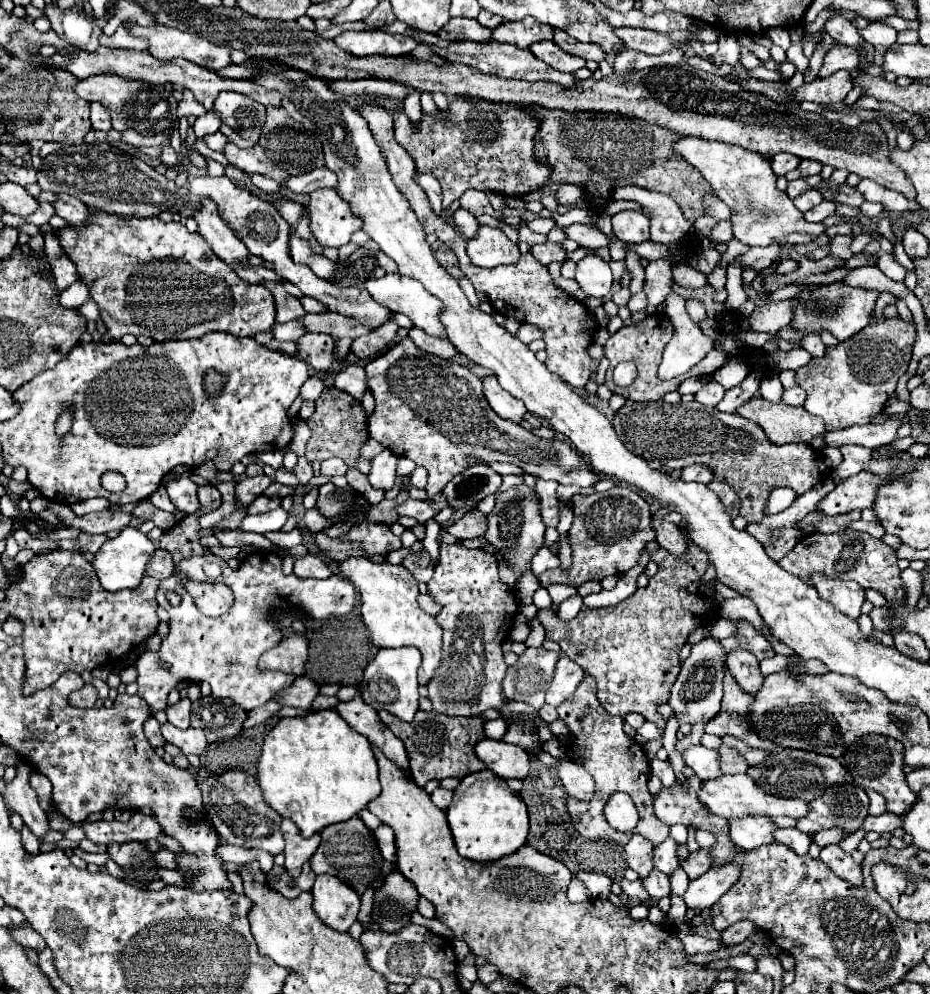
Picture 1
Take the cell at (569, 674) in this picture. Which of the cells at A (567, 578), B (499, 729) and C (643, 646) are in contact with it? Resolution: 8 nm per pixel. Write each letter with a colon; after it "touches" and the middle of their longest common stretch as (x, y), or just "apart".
A: apart
B: apart
C: touches (579, 665)

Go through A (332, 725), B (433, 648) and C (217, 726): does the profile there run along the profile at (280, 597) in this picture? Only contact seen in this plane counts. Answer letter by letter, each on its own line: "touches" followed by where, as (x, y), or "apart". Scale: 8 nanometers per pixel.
A: apart
B: touches (353, 586)
C: touches (230, 702)

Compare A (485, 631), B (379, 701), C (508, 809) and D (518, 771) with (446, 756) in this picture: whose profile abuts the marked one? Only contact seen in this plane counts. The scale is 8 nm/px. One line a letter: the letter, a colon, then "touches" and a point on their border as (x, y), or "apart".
A: touches (452, 716)
B: touches (398, 716)
C: touches (473, 772)
D: touches (477, 756)

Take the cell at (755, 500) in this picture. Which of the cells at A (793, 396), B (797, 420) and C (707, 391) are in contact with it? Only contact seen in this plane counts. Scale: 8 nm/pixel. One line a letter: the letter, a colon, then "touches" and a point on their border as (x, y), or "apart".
A: apart
B: touches (767, 435)
C: touches (704, 405)

